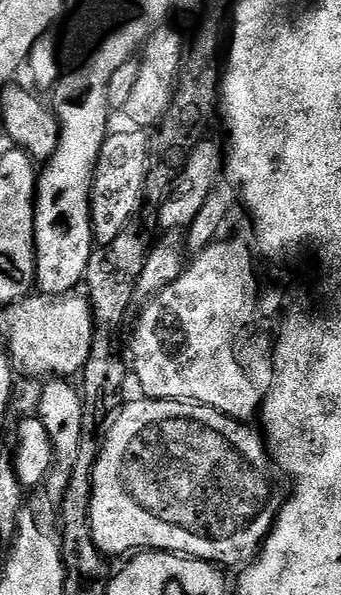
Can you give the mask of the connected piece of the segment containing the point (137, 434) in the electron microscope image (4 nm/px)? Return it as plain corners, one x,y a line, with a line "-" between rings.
144,397
143,402
131,402
122,407
114,415
110,423
103,447
97,456
97,464
93,468
91,481
91,531
93,540
99,551
108,556
132,552
162,552
165,554
181,554
189,558
199,558
223,566
239,566
250,563
257,551
267,541
267,535
283,509
284,499
279,498
279,486
275,483
276,467
273,465
264,441
254,434
250,425
235,421
234,418
214,410
208,406
200,406
193,402
165,402

